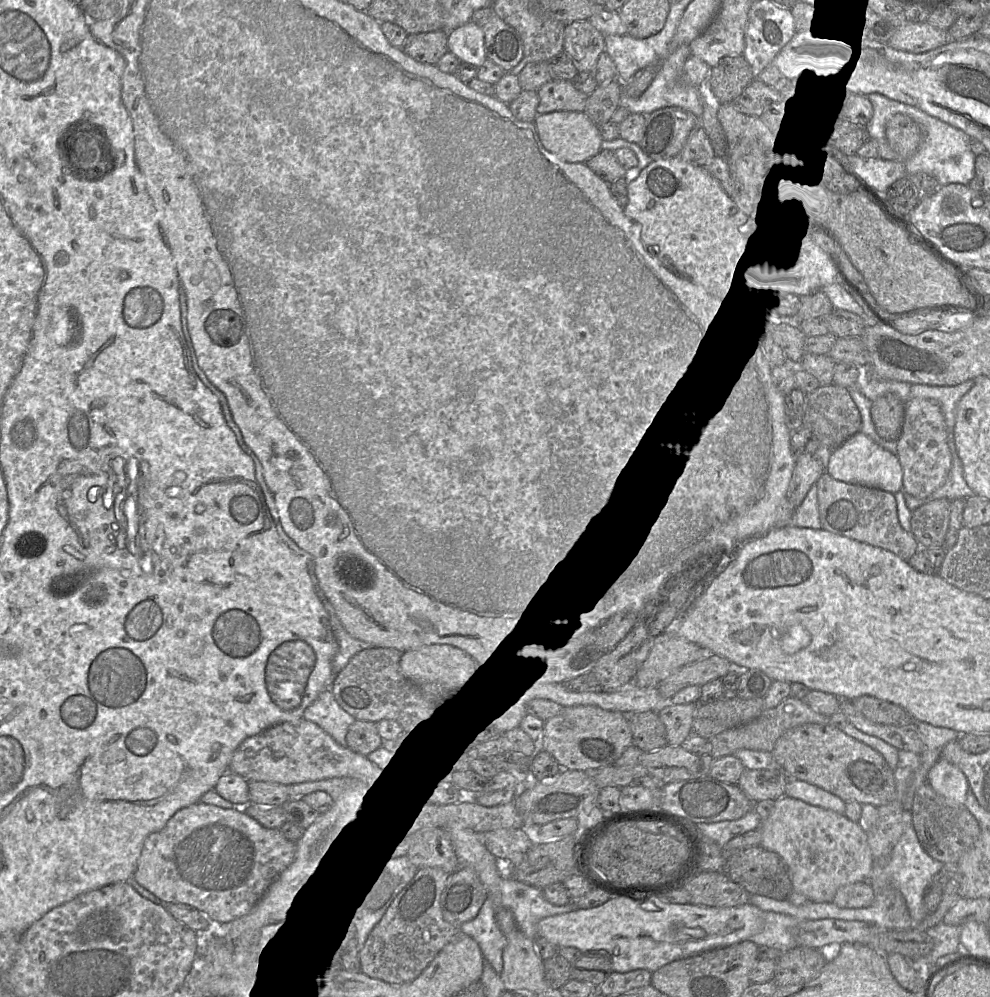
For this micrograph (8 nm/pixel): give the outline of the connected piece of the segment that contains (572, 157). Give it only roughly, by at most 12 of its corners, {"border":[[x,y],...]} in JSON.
{"border":[[584,111],[534,120],[542,145],[564,161],[586,163],[602,150]]}

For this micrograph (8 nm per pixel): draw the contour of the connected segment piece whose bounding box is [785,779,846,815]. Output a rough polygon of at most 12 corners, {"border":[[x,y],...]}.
{"border":[[789,779],[785,795],[844,815],[841,798]]}

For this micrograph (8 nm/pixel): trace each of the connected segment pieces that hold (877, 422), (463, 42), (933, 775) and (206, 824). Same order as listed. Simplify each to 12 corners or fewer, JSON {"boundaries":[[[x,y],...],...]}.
{"boundaries":[[[885,393],[871,405],[877,434],[897,441],[905,403]],[[472,21],[448,32],[449,51],[478,68],[487,59],[484,32]],[[944,758],[928,773],[932,789],[950,805],[964,805],[968,781]],[[197,802],[146,838],[133,878],[210,921],[248,913],[297,841]]]}

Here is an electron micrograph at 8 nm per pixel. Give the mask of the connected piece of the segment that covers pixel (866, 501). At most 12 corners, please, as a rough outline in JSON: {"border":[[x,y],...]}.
{"border":[[826,472],[816,484],[824,530],[906,561],[920,548],[891,492]]}

